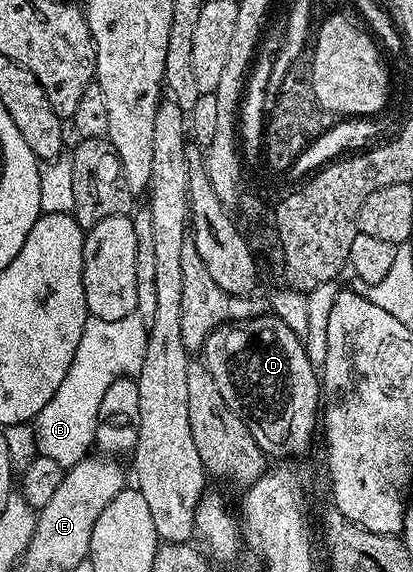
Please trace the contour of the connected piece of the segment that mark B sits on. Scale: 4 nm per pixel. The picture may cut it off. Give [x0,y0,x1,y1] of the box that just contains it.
[33,312,148,467]

